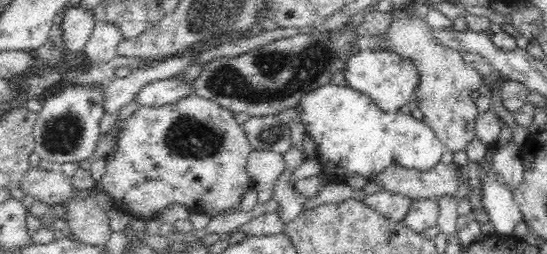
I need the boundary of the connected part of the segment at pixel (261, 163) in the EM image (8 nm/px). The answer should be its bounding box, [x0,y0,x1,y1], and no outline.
[246,149,285,205]

